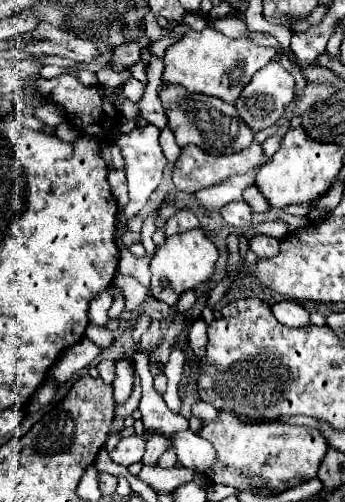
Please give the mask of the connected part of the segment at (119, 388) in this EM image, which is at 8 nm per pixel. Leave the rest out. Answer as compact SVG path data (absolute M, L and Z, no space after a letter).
M118 359L116 361L116 379L114 379L114 399L116 407L124 405L126 399L132 393L132 383L134 383L134 371L130 367L130 359Z

